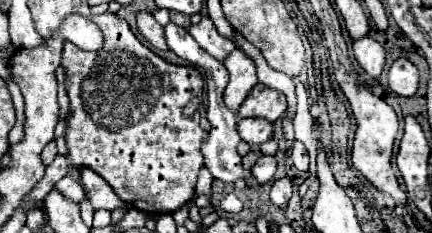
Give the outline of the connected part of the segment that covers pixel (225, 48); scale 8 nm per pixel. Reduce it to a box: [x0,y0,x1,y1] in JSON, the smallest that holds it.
[188,16,236,62]

